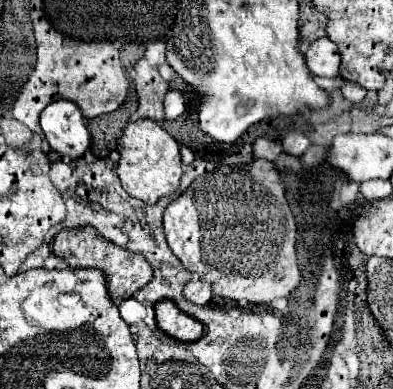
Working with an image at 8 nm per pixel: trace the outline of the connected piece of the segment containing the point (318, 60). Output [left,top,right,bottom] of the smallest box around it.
[303,37,339,77]

